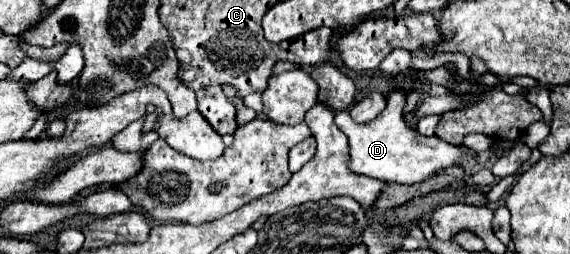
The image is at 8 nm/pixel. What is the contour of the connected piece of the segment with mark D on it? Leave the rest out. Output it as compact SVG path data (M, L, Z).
M392 92L388 96L386 110L374 118L368 124L358 124L350 118L348 110L336 112L334 122L338 128L348 136L350 144L350 162L348 168L354 174L370 176L382 182L398 182L398 184L418 184L428 180L434 172L458 164L464 154L468 154L468 148L464 146L452 146L436 136L422 136L414 128L410 128L404 118L400 116L400 106L404 106L406 94L404 92Z

